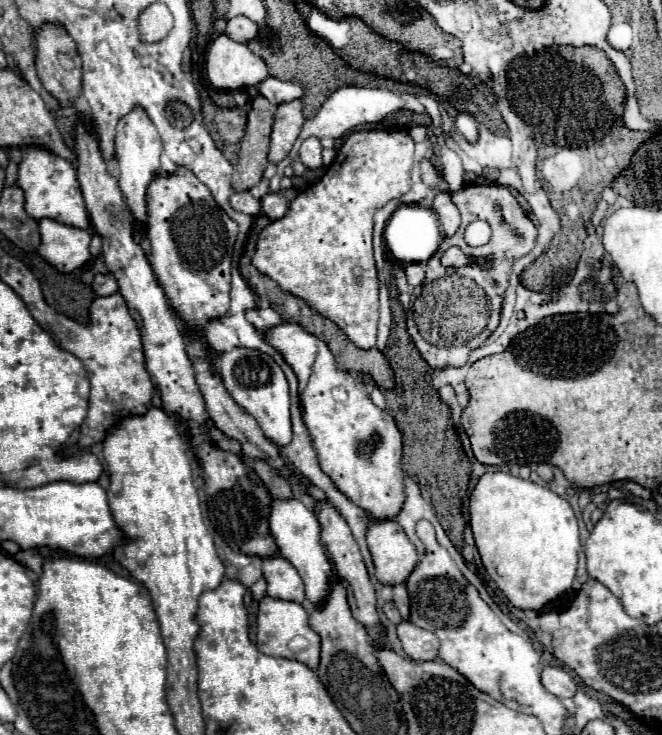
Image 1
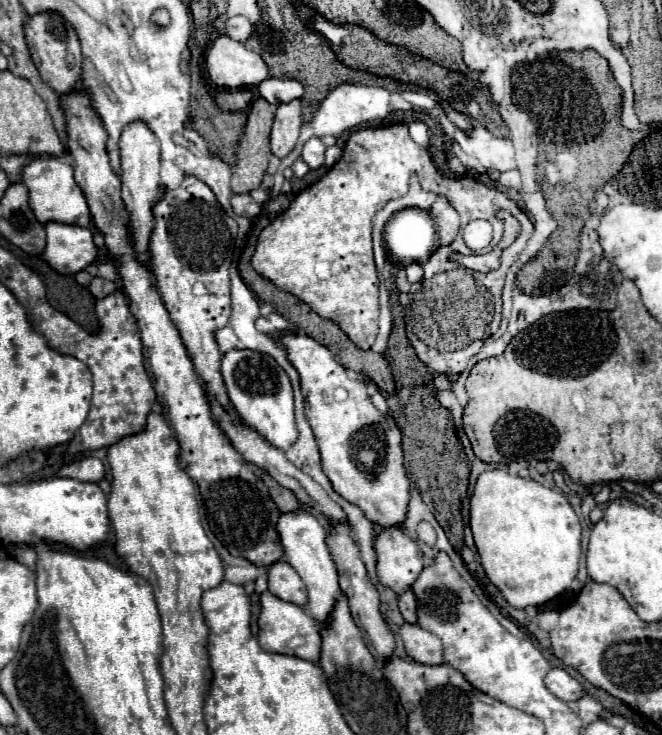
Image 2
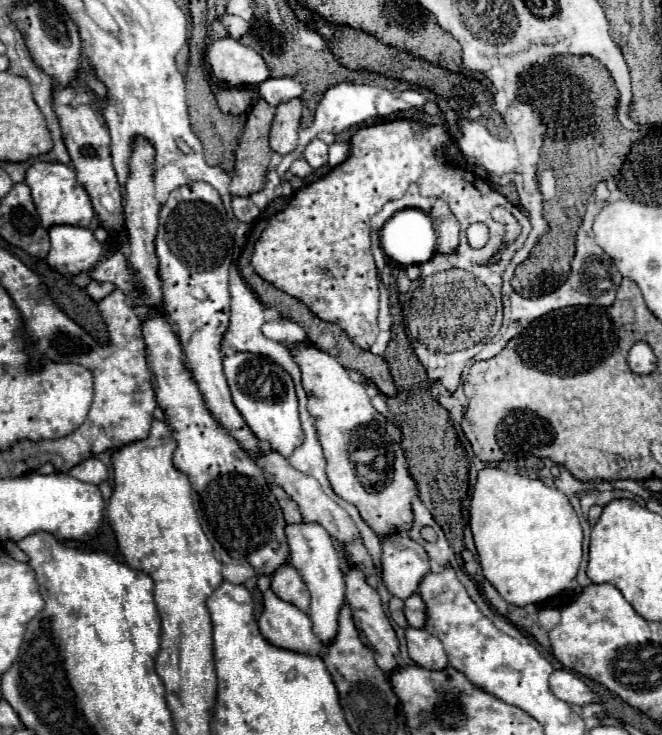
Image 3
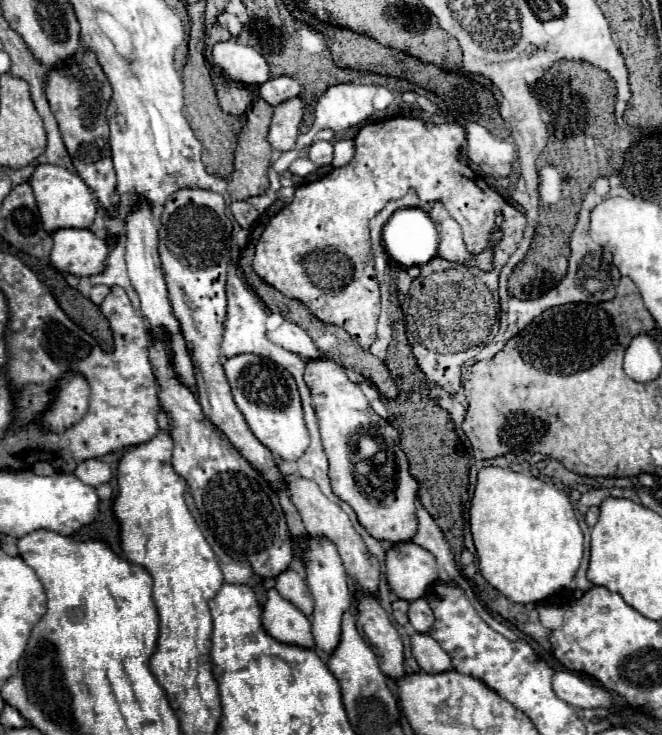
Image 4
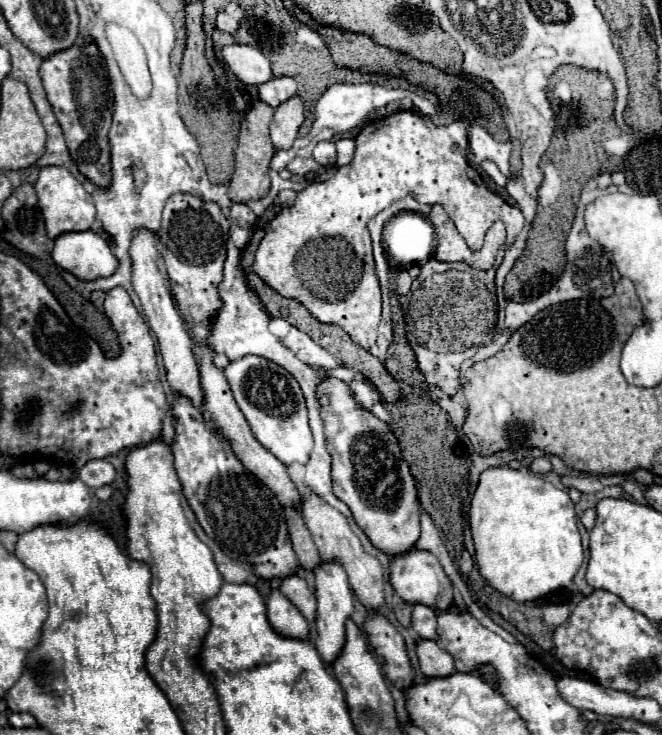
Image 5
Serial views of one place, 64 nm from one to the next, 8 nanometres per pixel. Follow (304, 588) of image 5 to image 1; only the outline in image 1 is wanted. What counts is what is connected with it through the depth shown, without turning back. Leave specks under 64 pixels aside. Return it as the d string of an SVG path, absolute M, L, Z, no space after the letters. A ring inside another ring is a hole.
M282 556L266 558L262 560L262 570L268 582L268 596L280 600L292 600L298 604L306 600L304 582L288 560L284 560Z

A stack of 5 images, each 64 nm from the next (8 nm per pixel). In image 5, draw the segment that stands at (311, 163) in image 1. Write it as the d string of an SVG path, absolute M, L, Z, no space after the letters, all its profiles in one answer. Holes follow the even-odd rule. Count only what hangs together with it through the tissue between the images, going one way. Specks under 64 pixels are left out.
M318 142L312 156L314 156L314 160L316 160L318 164L322 164L322 166L334 166L334 164L336 164L336 158L338 158L334 142Z

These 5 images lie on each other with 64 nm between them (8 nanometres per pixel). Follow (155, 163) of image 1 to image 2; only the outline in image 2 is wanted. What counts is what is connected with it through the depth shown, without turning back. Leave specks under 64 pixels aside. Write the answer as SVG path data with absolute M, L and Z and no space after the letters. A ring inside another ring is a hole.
M136 122L128 124L120 138L120 154L122 154L122 200L130 214L130 230L134 240L134 252L140 264L150 264L150 236L154 230L154 206L160 200L160 144L156 136L146 128L146 124Z

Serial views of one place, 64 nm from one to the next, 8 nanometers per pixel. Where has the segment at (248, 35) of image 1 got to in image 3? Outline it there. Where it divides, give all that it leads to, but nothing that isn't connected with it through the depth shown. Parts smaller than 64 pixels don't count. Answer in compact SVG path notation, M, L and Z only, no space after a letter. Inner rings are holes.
M224 14L220 20L222 20L222 24L226 26L228 34L230 34L232 38L236 38L236 40L238 40L242 34L246 34L246 32L248 32L248 26L250 26L246 20L242 20L240 16L232 16L232 14Z

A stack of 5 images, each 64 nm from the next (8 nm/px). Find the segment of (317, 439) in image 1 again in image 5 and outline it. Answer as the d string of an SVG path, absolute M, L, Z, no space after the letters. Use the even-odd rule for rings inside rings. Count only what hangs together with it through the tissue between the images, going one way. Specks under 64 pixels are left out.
M326 378L318 388L318 400L322 404L326 444L332 454L334 494L348 504L356 524L376 548L388 556L408 552L420 538L420 502L416 482L402 460L396 436L388 424L358 406L342 380Z

